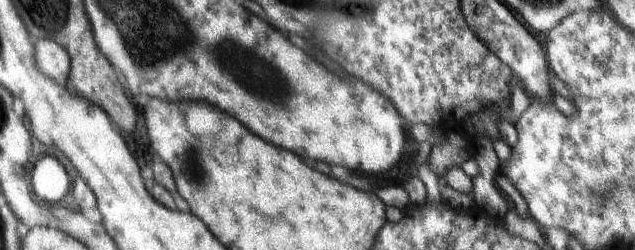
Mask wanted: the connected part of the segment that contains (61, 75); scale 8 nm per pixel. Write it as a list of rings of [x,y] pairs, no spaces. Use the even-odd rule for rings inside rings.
[[[52,39],[34,40],[34,67],[54,79],[56,83],[66,86],[70,75],[70,55],[68,51]]]

